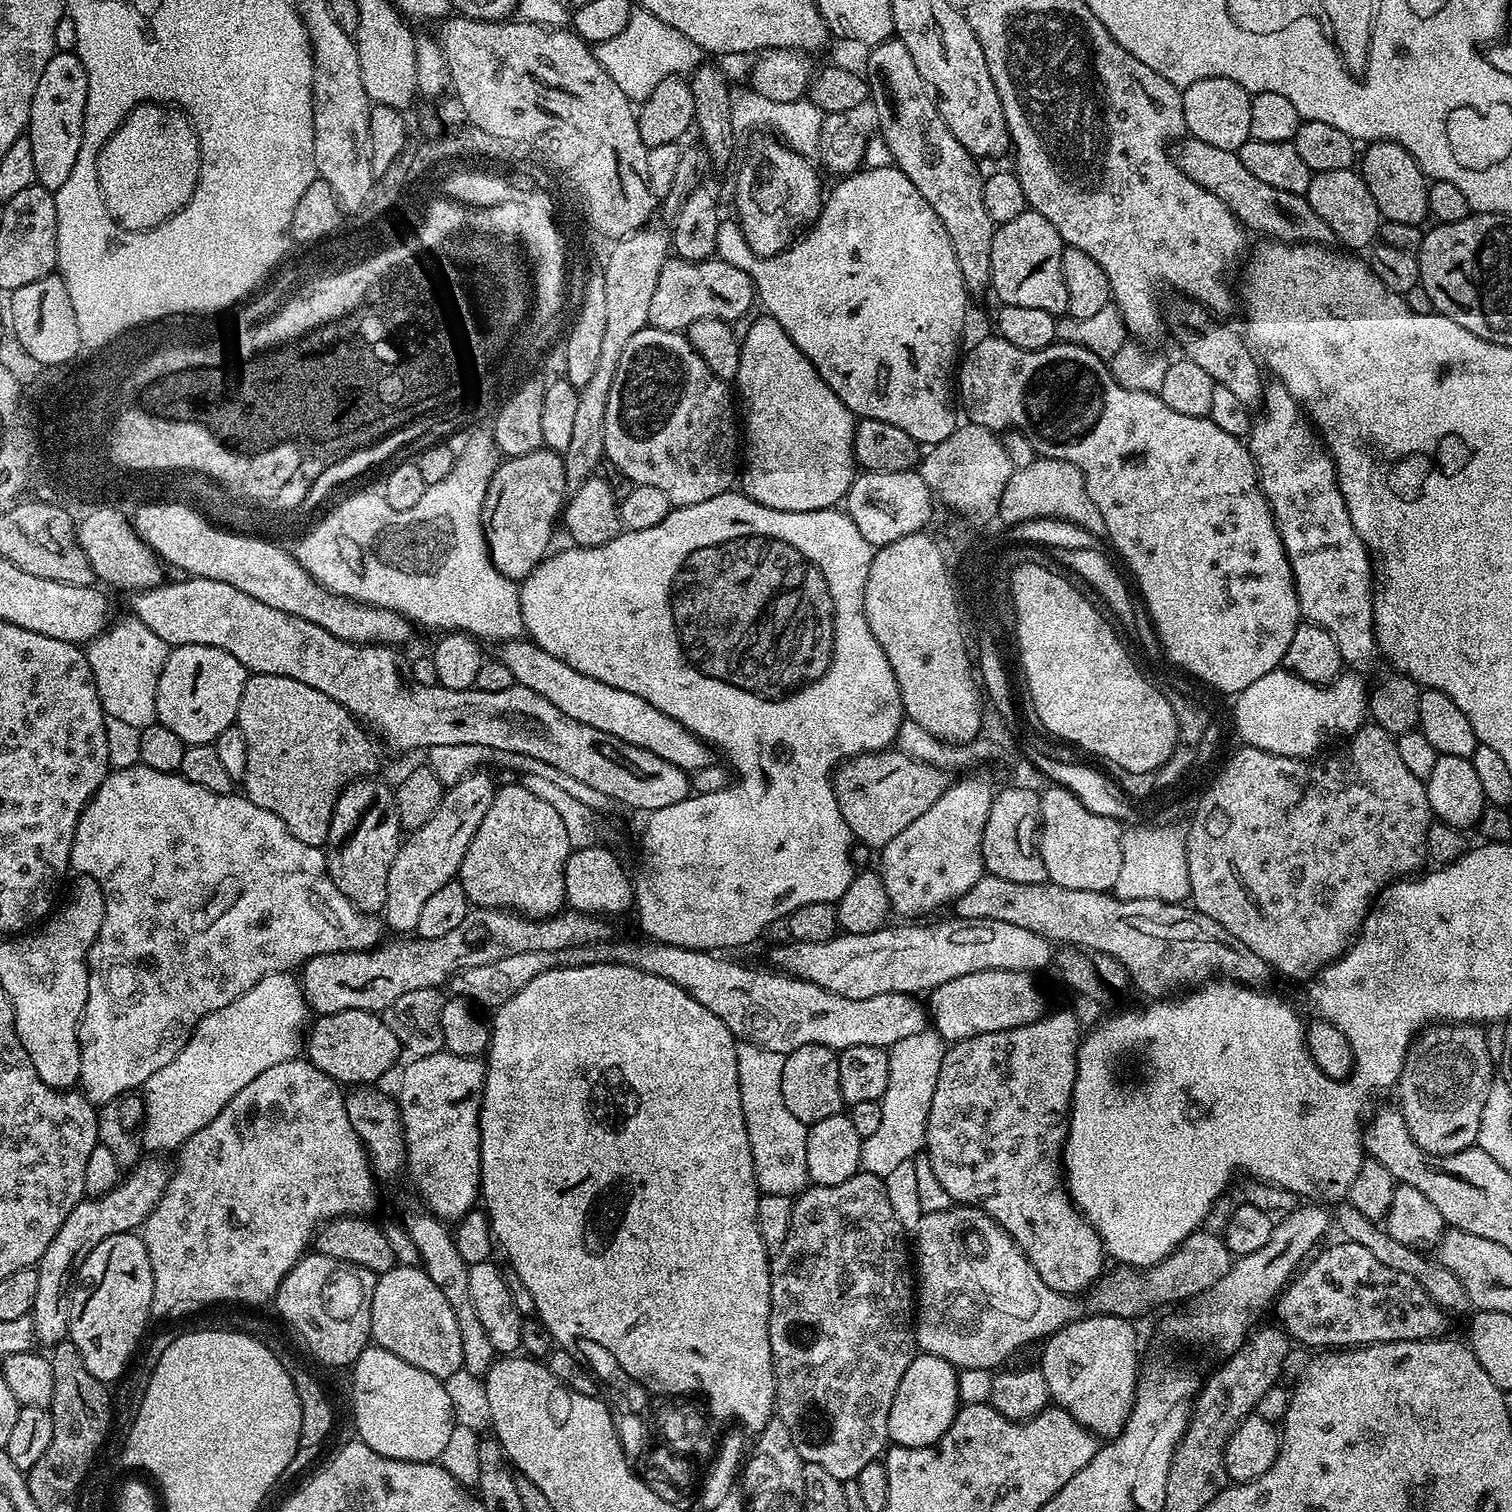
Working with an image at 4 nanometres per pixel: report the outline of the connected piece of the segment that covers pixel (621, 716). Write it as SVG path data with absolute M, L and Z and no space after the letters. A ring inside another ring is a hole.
M527 638L505 639L499 648L498 658L502 666L514 674L516 683L542 694L542 698L558 706L566 718L574 718L574 722L586 722L586 726L594 726L594 730L602 730L602 734L614 734L614 738L622 738L622 742L642 746L642 750L650 750L650 754L658 754L658 758L674 762L689 774L714 762L714 752L709 745L686 730L682 722L670 718L670 714L662 714L662 710L650 706L646 698L618 690L618 686L606 686L606 682L598 682L598 678L586 678L586 674L578 674L578 670L566 666L562 658L546 654L546 650Z

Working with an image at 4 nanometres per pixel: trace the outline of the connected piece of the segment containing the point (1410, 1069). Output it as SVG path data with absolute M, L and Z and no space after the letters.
M1437 1022L1425 1028L1408 1047L1398 1085L1398 1110L1403 1114L1414 1142L1430 1156L1453 1156L1475 1145L1478 1122L1482 1122L1482 1106L1486 1106L1486 1094L1490 1094L1494 1079L1494 1052L1488 1049L1484 1032L1483 1027L1471 1022Z

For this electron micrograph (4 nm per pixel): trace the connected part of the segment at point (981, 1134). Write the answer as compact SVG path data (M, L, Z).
M1075 1011L1051 1012L1033 1024L957 1040L945 1051L938 1086L934 1086L934 1102L930 1102L924 1148L932 1176L952 1199L949 1201L981 1208L1024 1251L1046 1286L1056 1292L1080 1294L1099 1281L1105 1271L1106 1253L1094 1226L1072 1203L1062 1183L1062 1153L1082 1025Z

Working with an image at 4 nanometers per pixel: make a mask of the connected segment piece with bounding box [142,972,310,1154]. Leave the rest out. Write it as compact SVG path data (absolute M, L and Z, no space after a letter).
M271 972L266 974L242 998L234 998L230 1006L222 1006L222 1010L214 1010L209 1016L203 1016L198 1026L192 1031L192 1037L182 1046L182 1050L158 1074L150 1074L144 1083L144 1147L149 1153L164 1154L179 1149L181 1144L190 1138L190 1134L198 1134L218 1114L222 1114L222 1106L242 1090L242 1086L250 1086L262 1070L270 1070L270 1066L278 1066L278 1062L297 1059L302 1052L302 1037L306 1032L304 1019L310 1016L308 1003L304 1000L304 992L300 981L288 972Z

